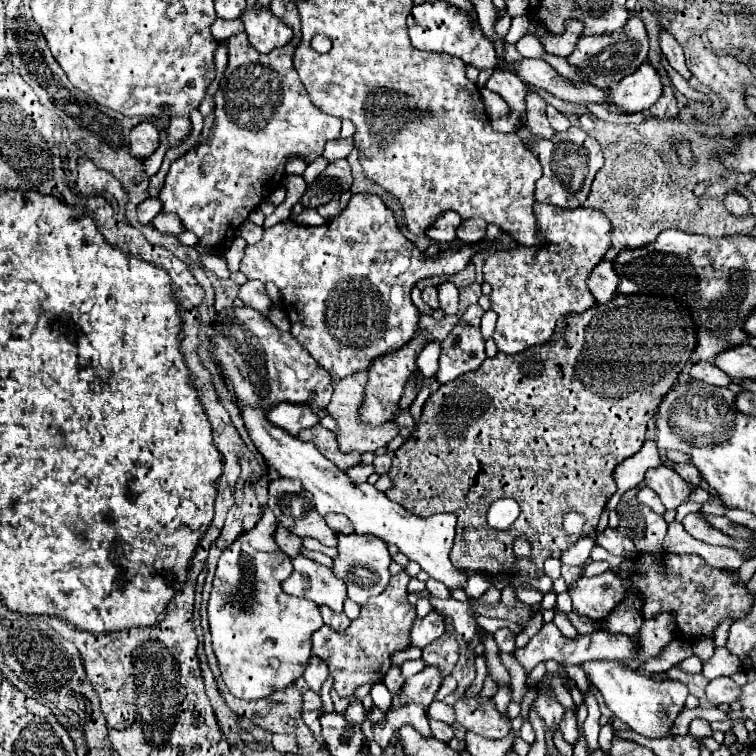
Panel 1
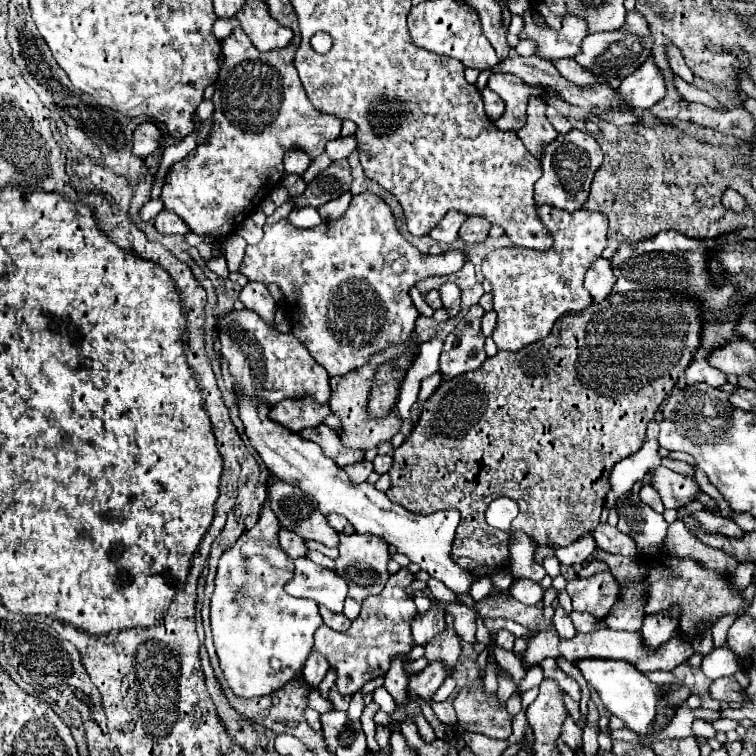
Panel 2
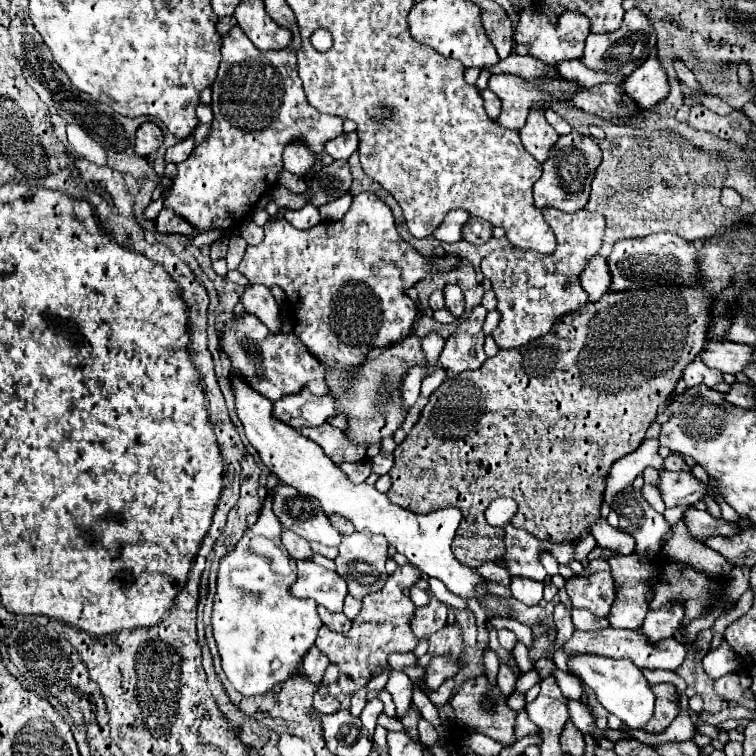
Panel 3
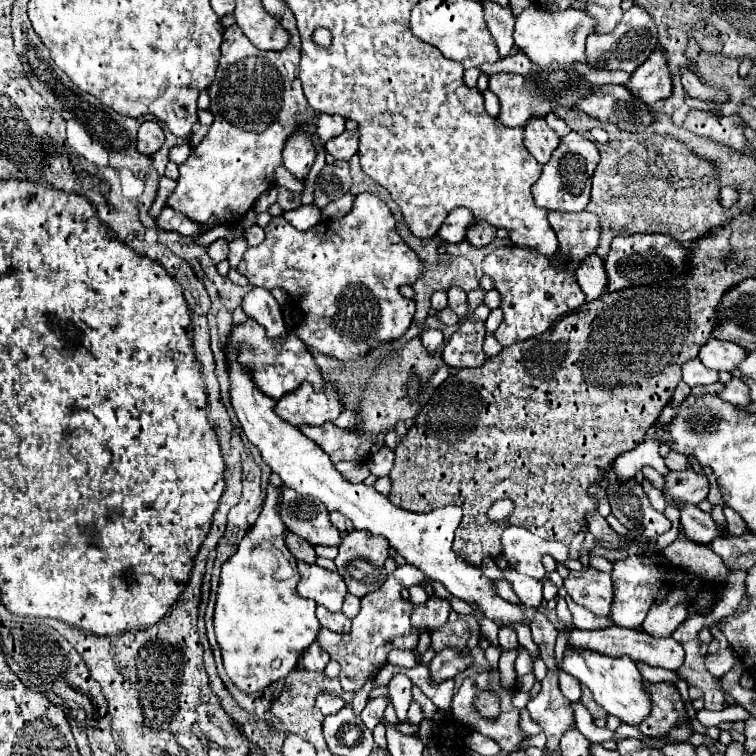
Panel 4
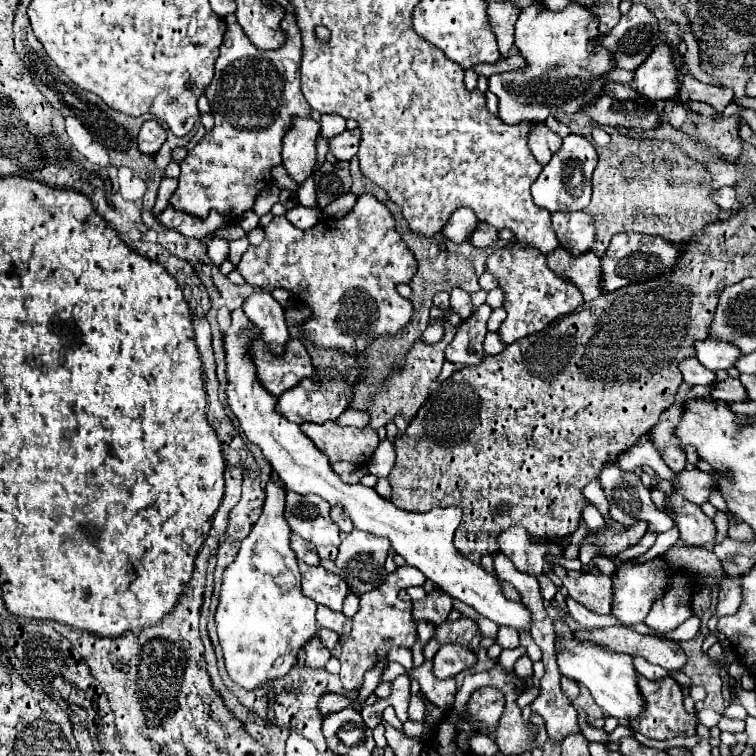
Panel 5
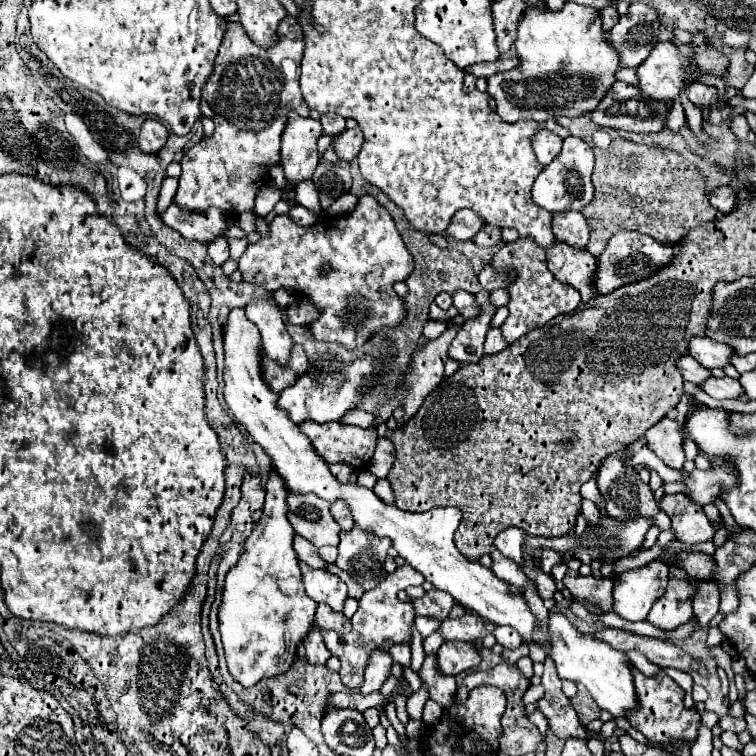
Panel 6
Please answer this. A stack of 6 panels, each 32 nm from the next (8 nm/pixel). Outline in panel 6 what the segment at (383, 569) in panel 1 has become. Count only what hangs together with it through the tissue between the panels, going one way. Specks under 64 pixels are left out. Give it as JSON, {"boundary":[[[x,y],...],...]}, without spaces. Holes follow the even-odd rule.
{"boundary":[[[356,526],[350,532],[342,532],[340,538],[336,566],[348,572],[350,578],[364,590],[376,588],[376,584],[380,584],[386,576],[384,560],[392,542]]]}

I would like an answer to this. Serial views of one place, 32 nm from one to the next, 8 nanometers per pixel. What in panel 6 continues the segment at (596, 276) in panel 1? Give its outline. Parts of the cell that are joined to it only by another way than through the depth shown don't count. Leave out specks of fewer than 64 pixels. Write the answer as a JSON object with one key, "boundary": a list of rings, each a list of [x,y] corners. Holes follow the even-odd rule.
{"boundary":[[[556,242],[546,250],[546,258],[548,270],[560,282],[574,286],[582,294],[582,300],[592,300],[596,296],[596,288],[592,288],[592,276],[596,276],[596,256]]]}

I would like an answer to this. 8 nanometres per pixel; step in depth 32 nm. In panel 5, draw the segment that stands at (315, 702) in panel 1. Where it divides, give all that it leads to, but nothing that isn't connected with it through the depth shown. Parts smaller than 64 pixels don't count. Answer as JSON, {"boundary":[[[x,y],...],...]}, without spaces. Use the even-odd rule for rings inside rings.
{"boundary":[[[324,694],[320,698],[320,712],[326,716],[326,714],[336,712],[336,710],[342,710],[342,708],[346,708],[350,704],[352,704],[352,700],[344,698],[342,694]]]}

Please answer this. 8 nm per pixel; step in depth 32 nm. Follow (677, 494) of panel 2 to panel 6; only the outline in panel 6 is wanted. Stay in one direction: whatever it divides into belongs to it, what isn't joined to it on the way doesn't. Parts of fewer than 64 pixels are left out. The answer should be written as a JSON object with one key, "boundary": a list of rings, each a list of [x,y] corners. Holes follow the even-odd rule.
{"boundary":[[[718,460],[718,462],[712,464],[710,470],[706,470],[706,472],[694,470],[690,474],[686,474],[680,482],[688,488],[686,496],[692,502],[708,504],[708,502],[712,502],[722,492],[722,488],[736,486],[738,478],[734,474],[732,464]]]}

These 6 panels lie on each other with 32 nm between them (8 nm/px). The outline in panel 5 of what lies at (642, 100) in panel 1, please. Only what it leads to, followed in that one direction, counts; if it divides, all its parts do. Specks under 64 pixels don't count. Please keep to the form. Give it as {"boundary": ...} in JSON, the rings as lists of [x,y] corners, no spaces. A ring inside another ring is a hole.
{"boundary":[[[660,44],[652,50],[648,60],[640,64],[640,68],[636,68],[630,86],[636,88],[636,92],[640,92],[644,100],[658,102],[674,98],[678,90],[676,82],[678,82],[678,72],[676,66],[672,64],[672,54],[668,46]]]}

